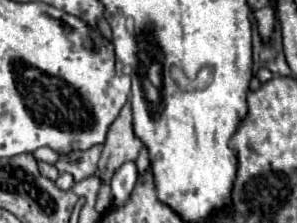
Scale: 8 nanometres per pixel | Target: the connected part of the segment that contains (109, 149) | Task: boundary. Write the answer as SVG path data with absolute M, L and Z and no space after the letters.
M127 102L119 114L119 118L111 124L105 140L105 148L101 152L101 160L97 166L97 176L103 184L109 184L113 174L125 164L135 162L143 144L135 138L131 130L131 104Z

